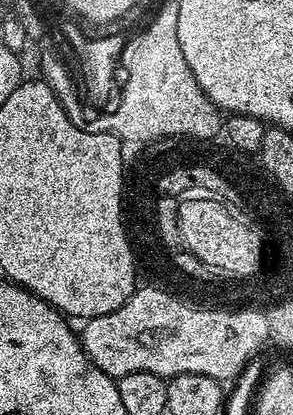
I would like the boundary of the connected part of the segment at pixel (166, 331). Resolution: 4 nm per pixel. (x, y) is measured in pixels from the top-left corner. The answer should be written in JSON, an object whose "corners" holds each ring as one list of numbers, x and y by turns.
{"corners":[[140,291,135,299,114,309,114,313,89,319,83,327,78,338,88,354,88,362,113,377,149,371,165,377,198,373,232,381,247,365,248,351,264,339,261,315,193,313,179,302,160,297,158,291]]}

